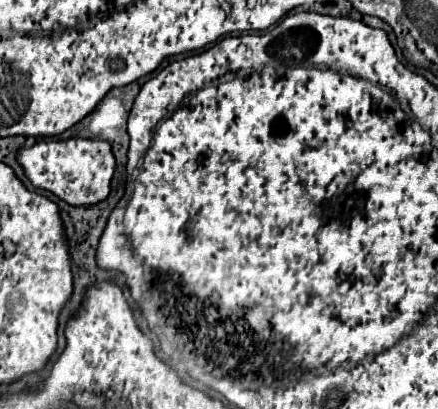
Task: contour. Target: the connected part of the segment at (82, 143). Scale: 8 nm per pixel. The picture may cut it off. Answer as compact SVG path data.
M69 138L61 142L37 142L31 148L19 150L17 160L33 186L53 192L67 204L87 206L109 196L111 178L115 172L115 156L111 152L109 142L85 138Z

